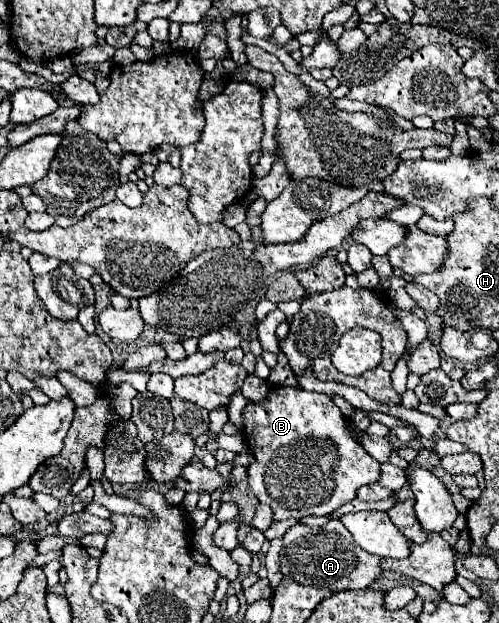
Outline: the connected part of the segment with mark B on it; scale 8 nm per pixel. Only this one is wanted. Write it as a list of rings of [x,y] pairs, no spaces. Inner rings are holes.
[[[272,387],[266,403],[248,403],[242,411],[244,435],[256,461],[248,467],[248,485],[260,499],[274,509],[276,519],[302,519],[308,515],[330,515],[356,497],[358,487],[380,477],[380,463],[372,459],[352,437],[346,417],[332,403],[330,395],[304,391],[300,387]]]

